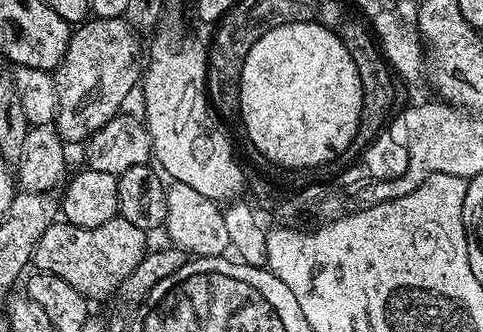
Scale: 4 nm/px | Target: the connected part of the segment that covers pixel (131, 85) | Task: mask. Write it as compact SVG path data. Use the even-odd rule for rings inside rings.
M125 17L121 18L95 18L83 21L71 33L68 52L64 52L64 60L53 71L56 84L56 96L58 97L58 117L56 129L58 135L67 143L85 143L97 130L104 128L107 120L114 117L123 109L126 97L135 93L140 79L144 73L144 50L138 47L139 35L126 23Z

